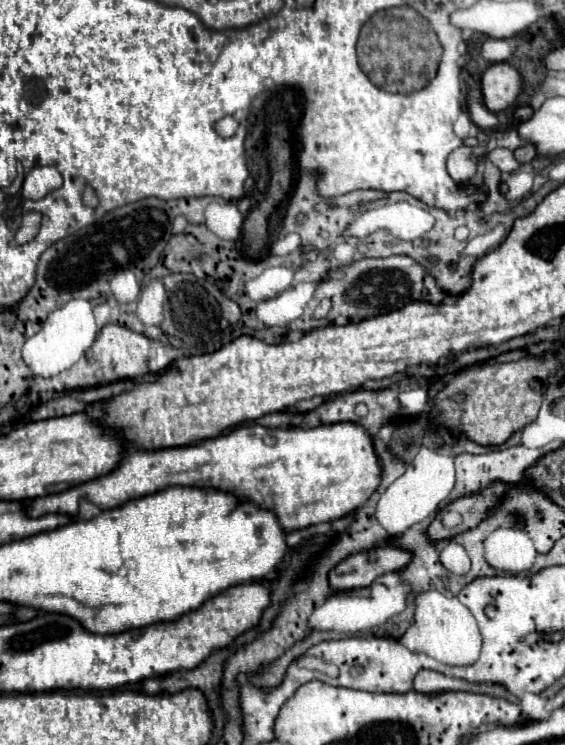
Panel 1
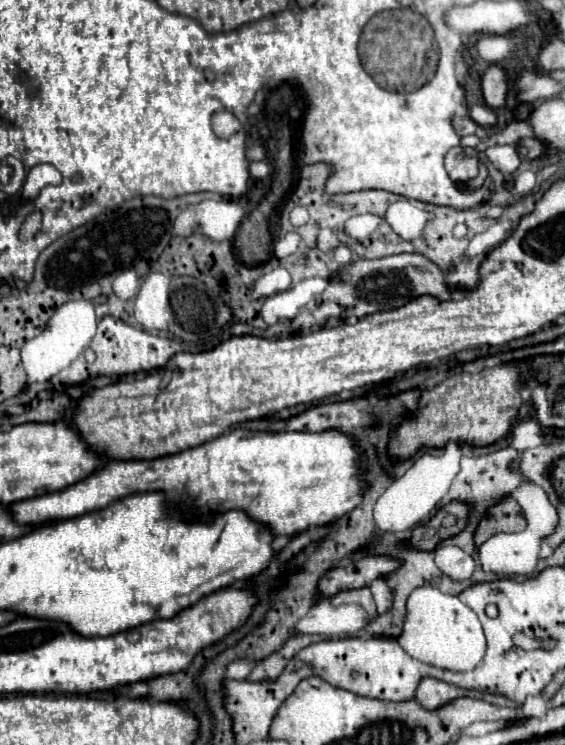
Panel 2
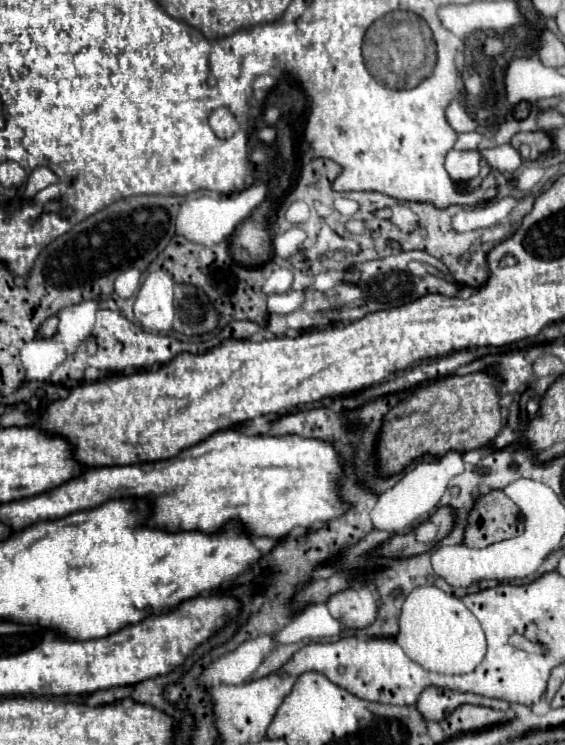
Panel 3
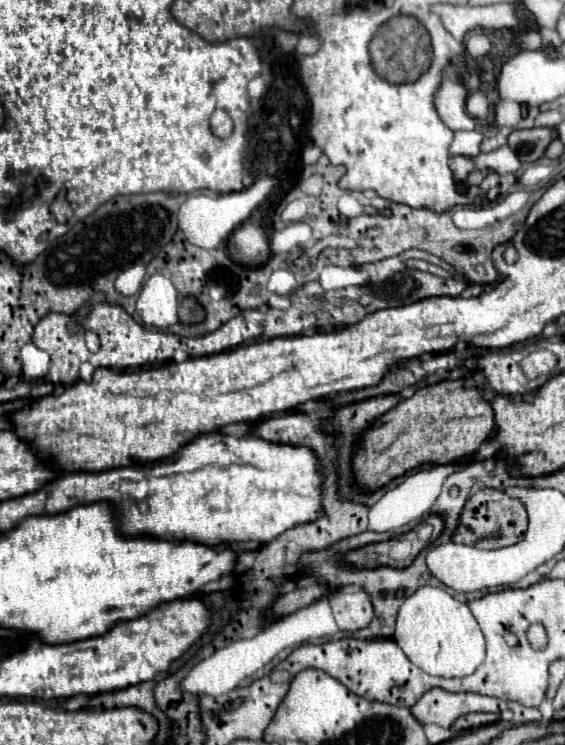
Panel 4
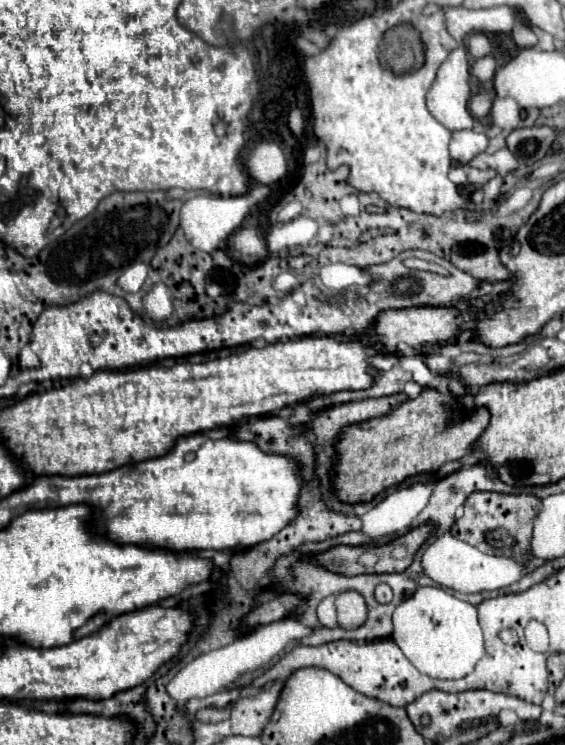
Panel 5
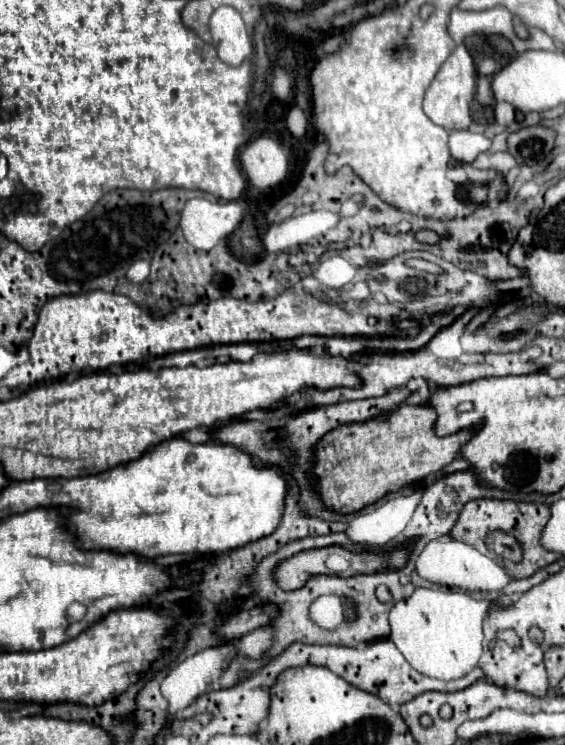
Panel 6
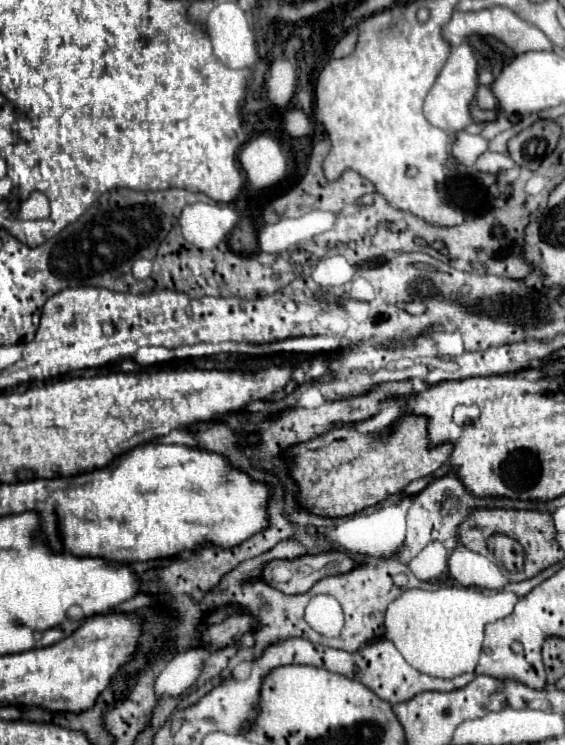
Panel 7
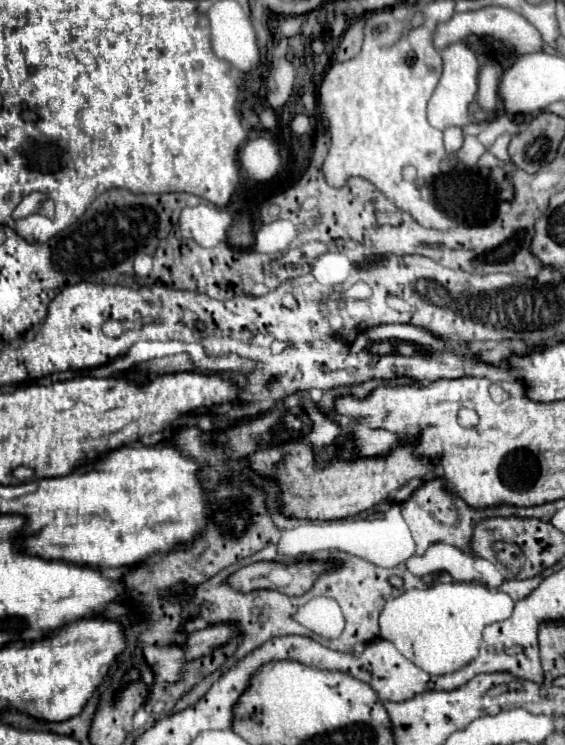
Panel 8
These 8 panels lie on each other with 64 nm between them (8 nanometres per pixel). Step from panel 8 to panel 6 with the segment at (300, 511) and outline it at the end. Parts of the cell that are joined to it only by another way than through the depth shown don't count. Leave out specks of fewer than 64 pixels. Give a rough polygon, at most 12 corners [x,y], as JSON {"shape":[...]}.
{"shape":[[436,412],[330,430],[312,476],[322,504],[360,512],[448,466],[472,432]]}

